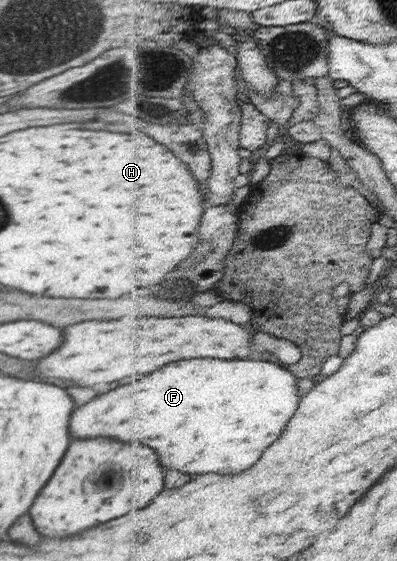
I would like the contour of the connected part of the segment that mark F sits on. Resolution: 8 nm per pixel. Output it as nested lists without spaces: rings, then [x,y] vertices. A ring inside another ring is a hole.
[[[265,358],[178,361],[152,373],[142,383],[126,383],[76,407],[70,417],[70,435],[74,439],[112,437],[120,441],[142,441],[160,453],[166,467],[184,473],[242,473],[252,469],[264,457],[266,449],[284,435],[303,402],[298,387],[300,379],[282,367],[282,363]]]

